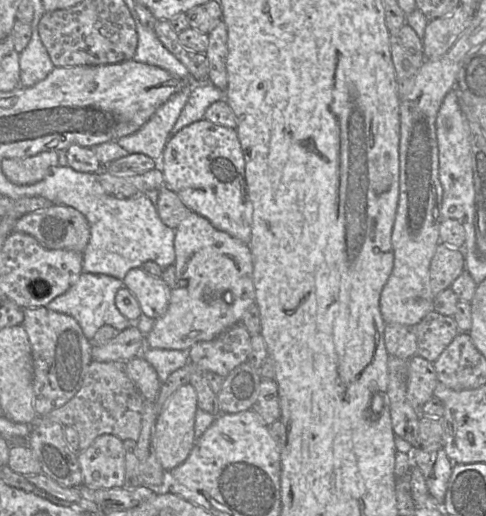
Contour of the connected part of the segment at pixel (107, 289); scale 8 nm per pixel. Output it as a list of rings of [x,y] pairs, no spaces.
[[[82,273],[67,292],[53,299],[46,307],[74,318],[84,336],[91,342],[96,332],[103,326],[110,325],[121,332],[133,325],[115,305],[116,294],[122,287],[123,282],[117,278],[103,274]]]

